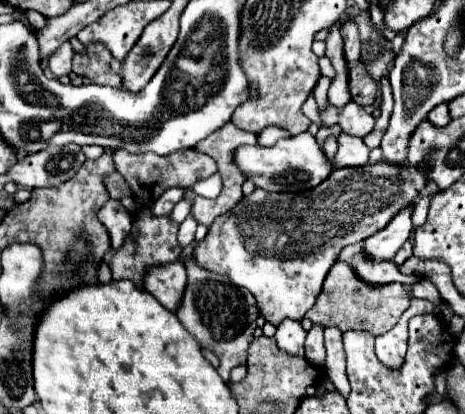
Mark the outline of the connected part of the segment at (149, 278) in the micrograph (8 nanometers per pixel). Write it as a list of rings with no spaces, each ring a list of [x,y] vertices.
[[[180,259],[162,265],[152,265],[144,273],[144,287],[156,299],[162,299],[162,305],[170,311],[176,311],[180,291],[184,291],[184,281],[186,275]]]

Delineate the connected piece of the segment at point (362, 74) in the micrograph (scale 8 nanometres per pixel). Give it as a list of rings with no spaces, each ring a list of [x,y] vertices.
[[[358,63],[350,69],[350,93],[352,93],[352,101],[356,101],[358,105],[372,105],[376,101],[376,93],[378,93],[378,83],[366,73],[364,65]]]

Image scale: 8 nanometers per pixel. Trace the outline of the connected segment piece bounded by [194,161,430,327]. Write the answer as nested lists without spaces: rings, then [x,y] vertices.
[[[382,161],[382,163],[376,163],[376,165],[334,169],[334,171],[330,173],[330,177],[324,179],[318,187],[308,189],[308,191],[300,191],[300,193],[268,193],[268,191],[264,191],[264,189],[256,189],[250,197],[244,197],[242,203],[238,203],[228,215],[220,215],[220,219],[216,219],[216,221],[212,223],[208,235],[194,247],[196,261],[200,261],[208,271],[214,271],[214,273],[218,273],[218,275],[226,275],[226,277],[230,277],[230,281],[234,281],[236,285],[244,285],[244,287],[256,297],[258,309],[260,309],[260,313],[264,315],[264,319],[270,321],[272,325],[278,327],[278,325],[282,323],[282,319],[286,319],[286,317],[300,321],[300,319],[304,317],[304,313],[314,305],[314,301],[316,301],[316,297],[318,297],[318,293],[320,293],[320,289],[322,289],[324,275],[330,271],[330,267],[332,267],[332,263],[336,261],[340,249],[346,247],[346,245],[358,243],[358,241],[366,239],[368,235],[374,235],[376,231],[384,229],[384,227],[394,219],[396,213],[400,213],[402,209],[414,205],[416,197],[420,195],[420,191],[422,191],[422,189],[426,187],[426,183],[428,183],[428,171],[430,171],[428,163],[420,163],[418,167],[414,167],[414,165],[408,165],[408,163],[406,163],[406,165],[396,165],[396,163],[386,163],[386,161]]]

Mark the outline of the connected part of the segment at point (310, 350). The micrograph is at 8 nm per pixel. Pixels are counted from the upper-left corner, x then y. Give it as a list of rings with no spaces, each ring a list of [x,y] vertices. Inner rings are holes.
[[[312,325],[306,337],[306,357],[322,367],[324,365],[324,327],[322,325]]]

